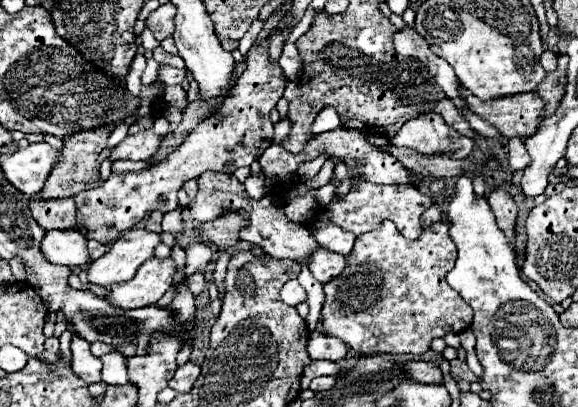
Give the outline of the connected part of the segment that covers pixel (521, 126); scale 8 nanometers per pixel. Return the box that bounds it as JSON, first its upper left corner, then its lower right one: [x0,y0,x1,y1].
[461,88,545,138]

